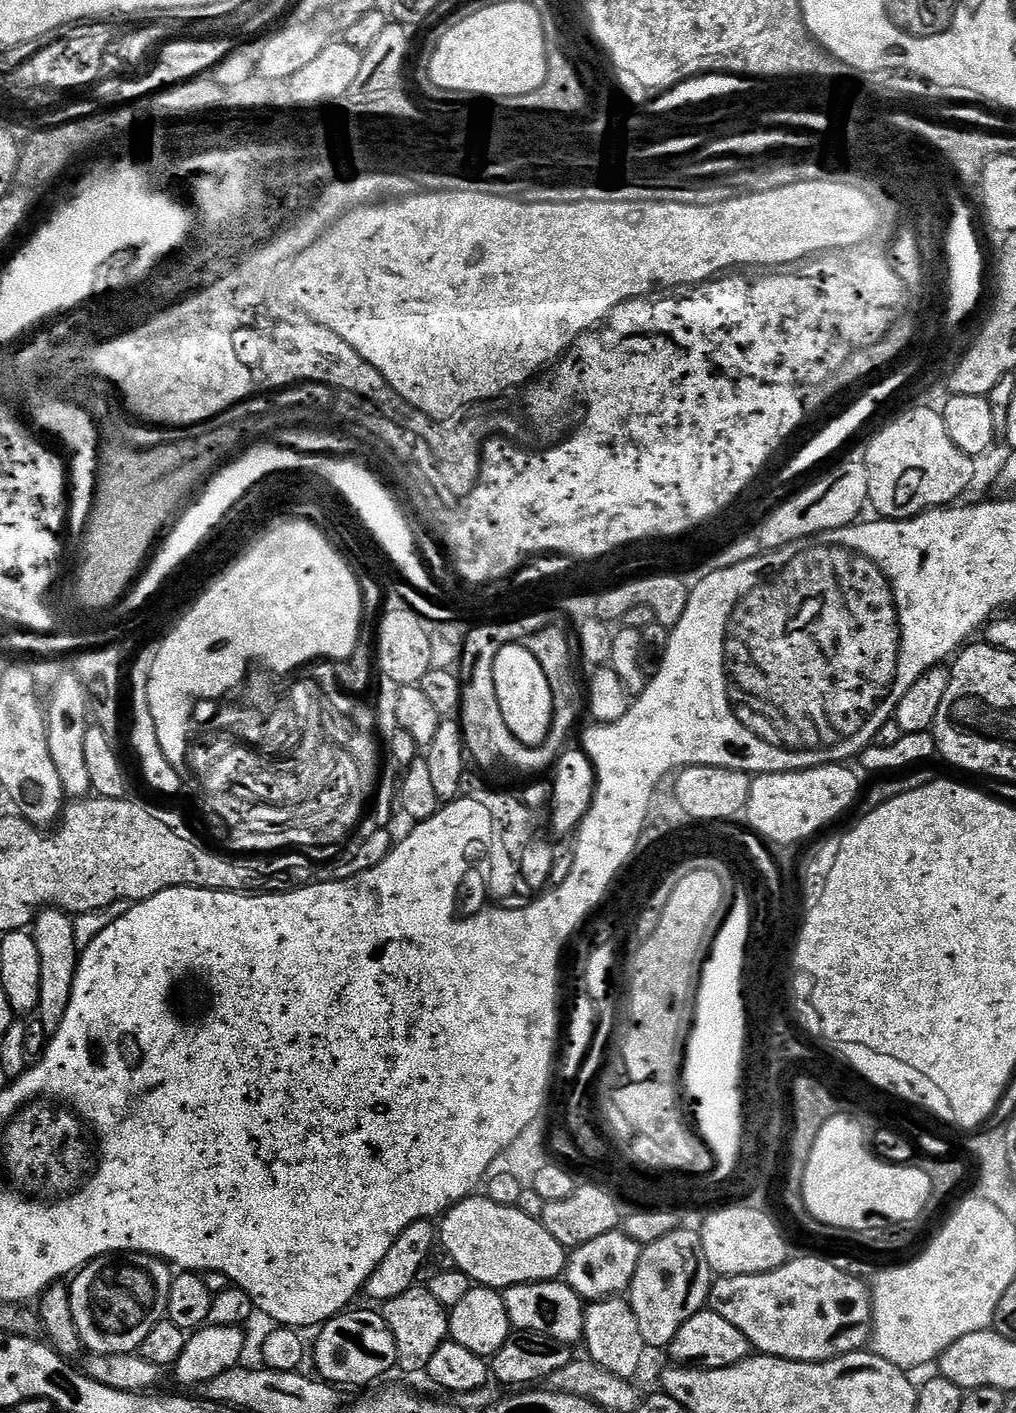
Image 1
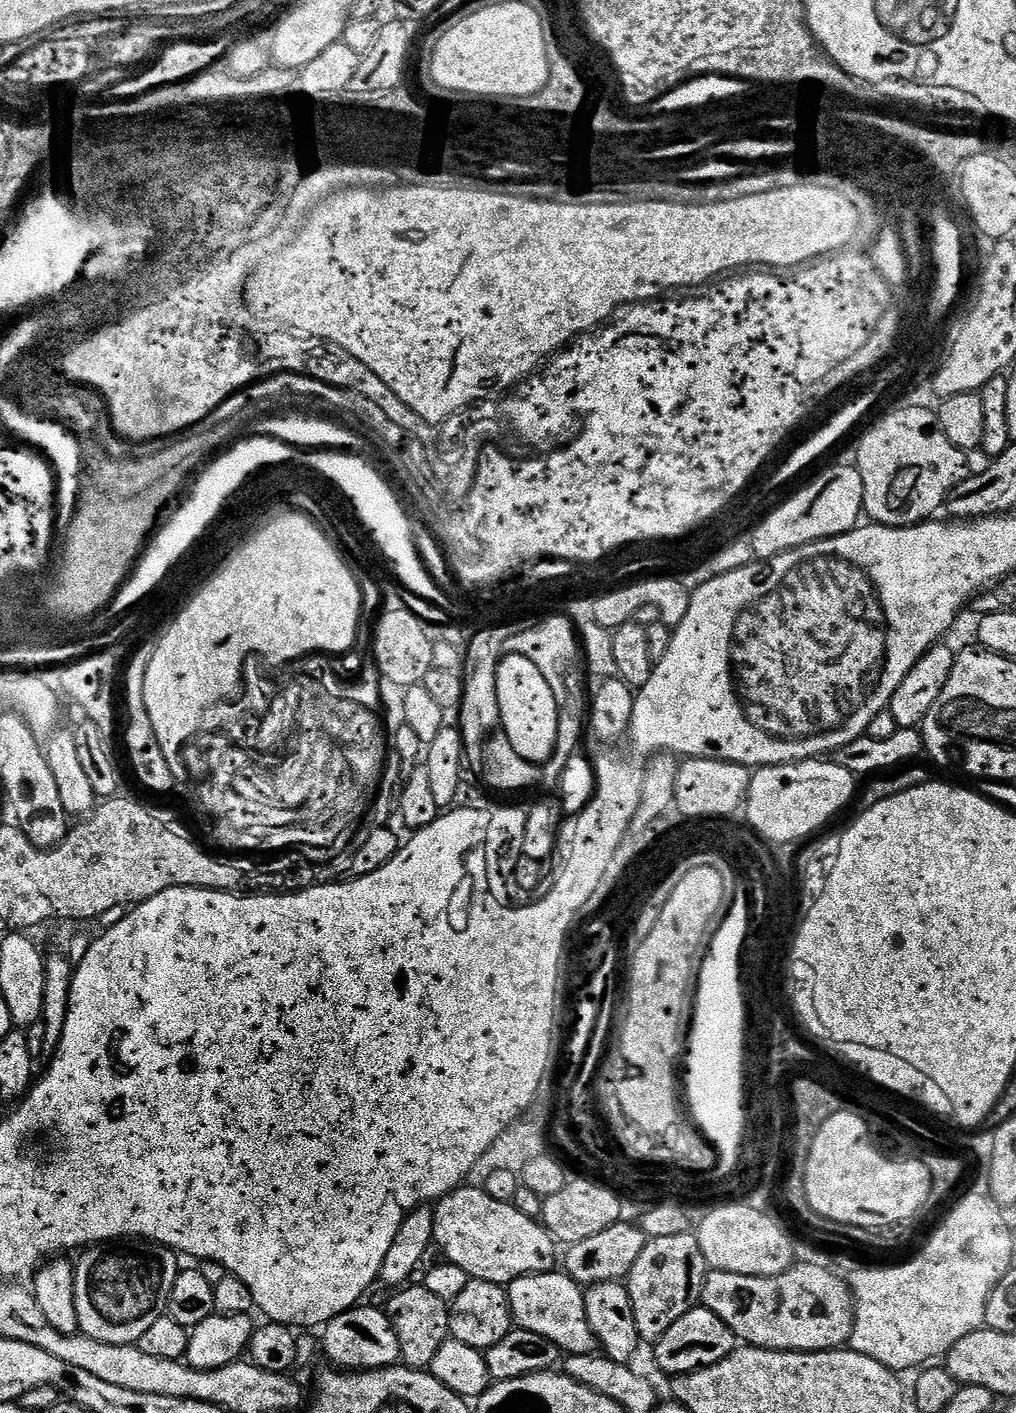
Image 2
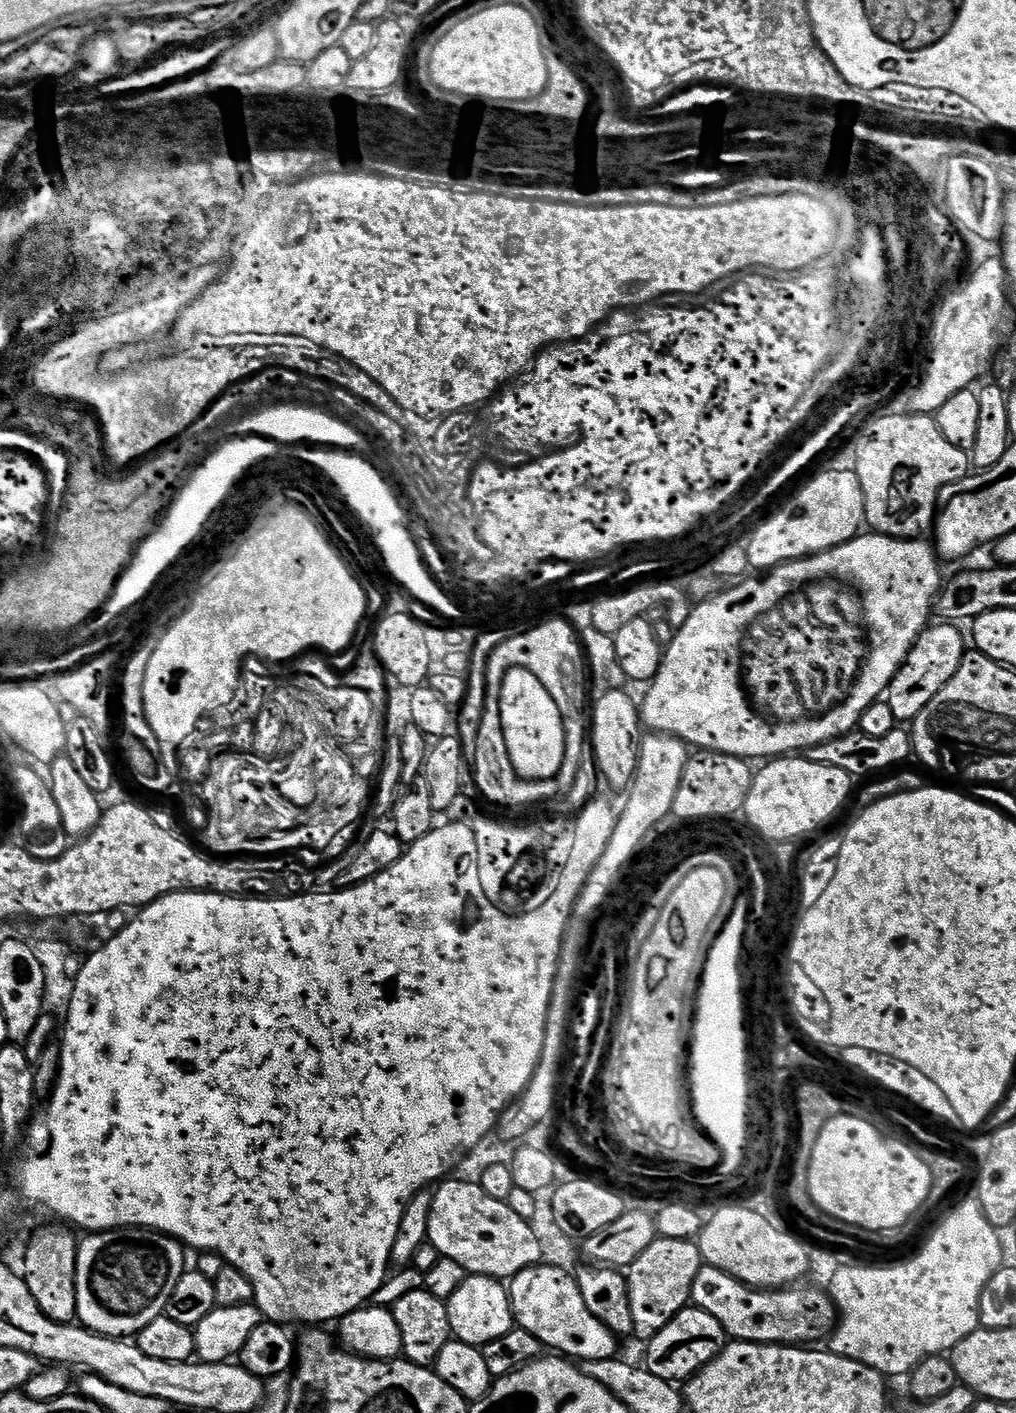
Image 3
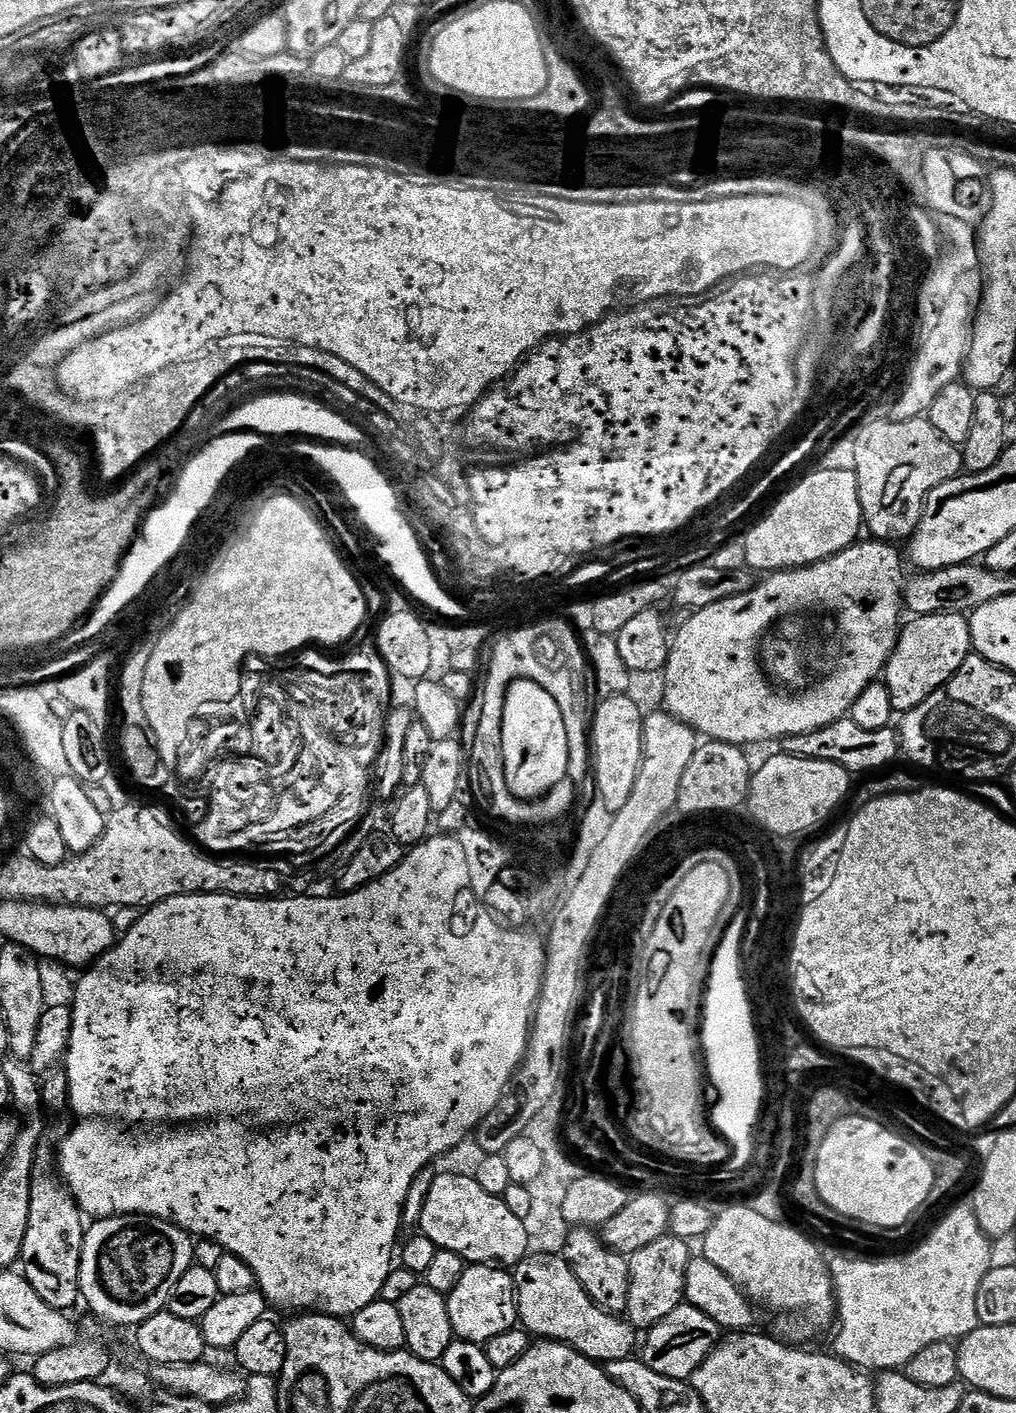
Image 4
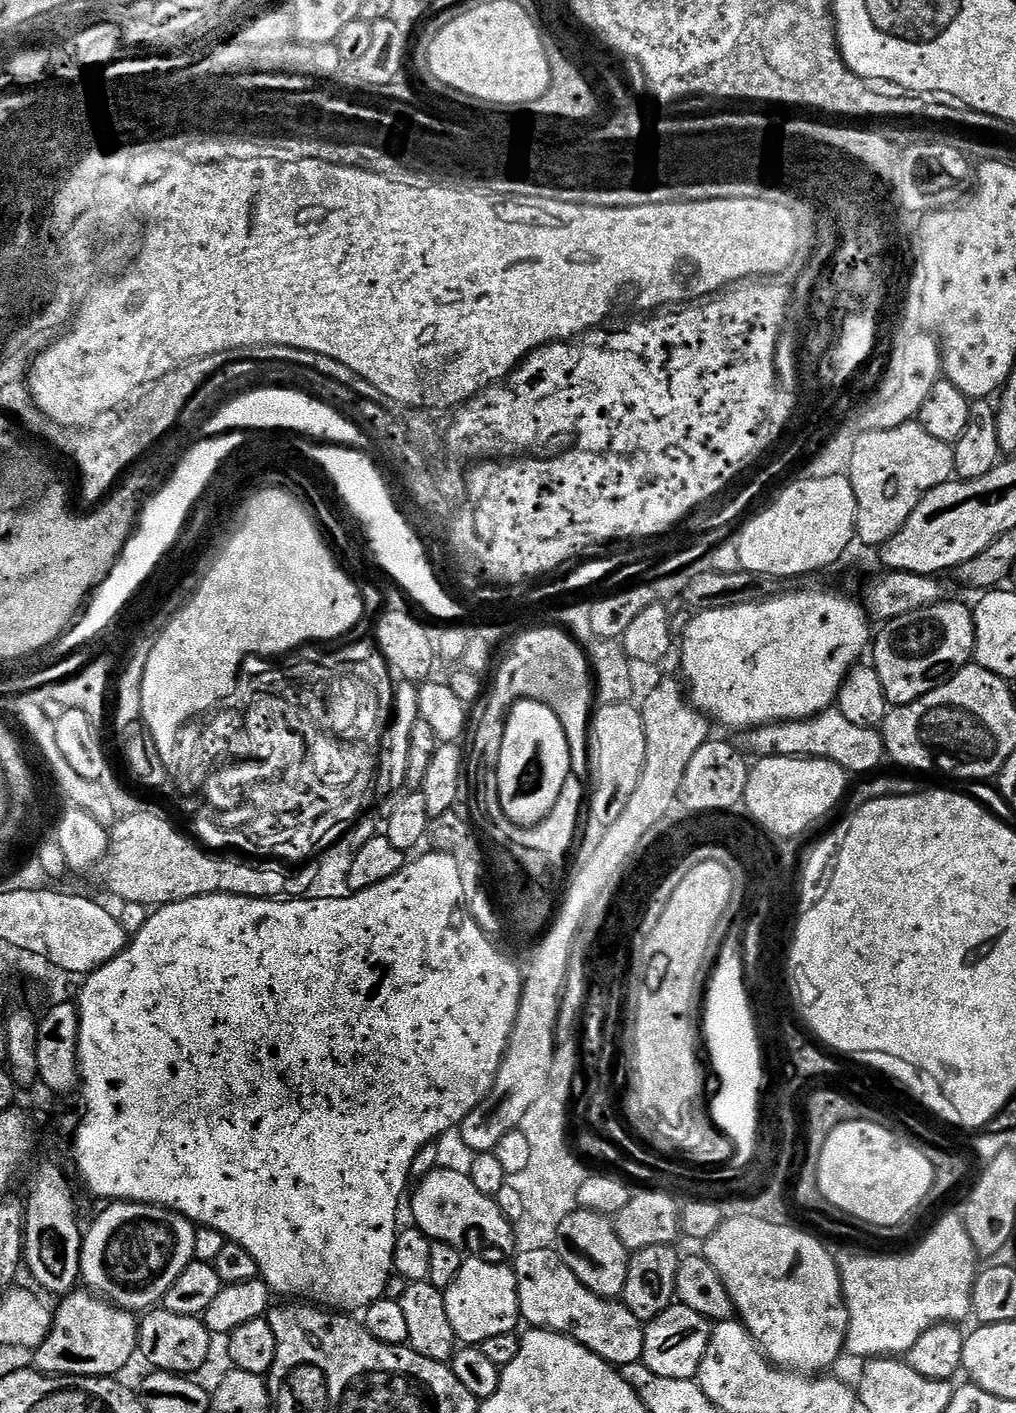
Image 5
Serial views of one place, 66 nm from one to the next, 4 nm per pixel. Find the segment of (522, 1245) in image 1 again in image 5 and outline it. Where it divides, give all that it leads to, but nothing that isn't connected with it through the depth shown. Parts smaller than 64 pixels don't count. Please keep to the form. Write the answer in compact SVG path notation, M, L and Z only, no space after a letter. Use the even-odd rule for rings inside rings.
M438 1166L430 1174L426 1174L415 1185L412 1196L412 1220L411 1223L417 1228L421 1228L427 1234L428 1239L438 1244L449 1244L455 1248L463 1249L464 1239L471 1232L477 1232L486 1243L492 1248L497 1248L500 1252L512 1252L516 1246L516 1230L514 1225L502 1214L502 1210L497 1206L495 1199L486 1194L482 1194L482 1190L478 1190L478 1186L474 1186L471 1175L467 1171L459 1172L456 1168L444 1168Z

